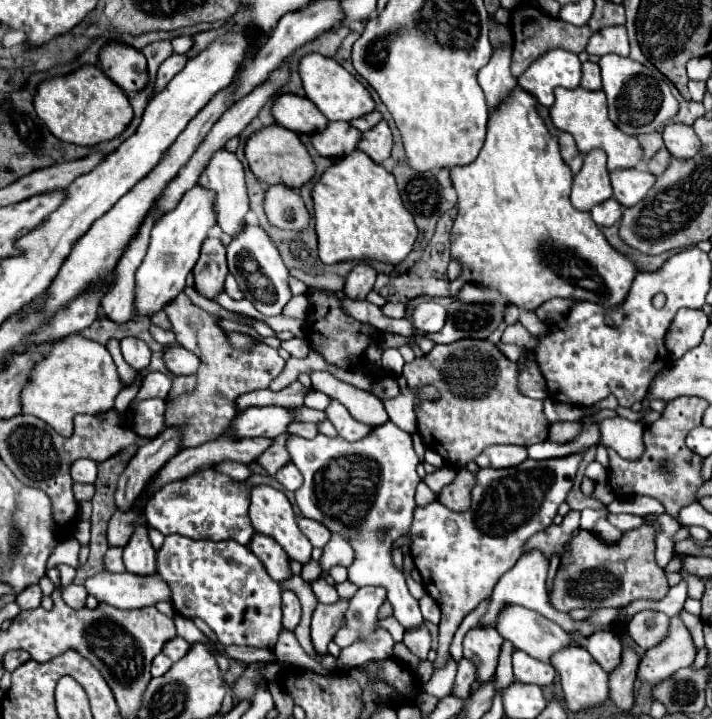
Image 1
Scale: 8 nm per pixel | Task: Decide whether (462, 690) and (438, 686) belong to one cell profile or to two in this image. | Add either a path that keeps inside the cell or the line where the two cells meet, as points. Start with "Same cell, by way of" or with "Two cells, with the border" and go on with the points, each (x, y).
Two cells, with the border (451, 694), (454, 683), (454, 676), (456, 676), (458, 663)

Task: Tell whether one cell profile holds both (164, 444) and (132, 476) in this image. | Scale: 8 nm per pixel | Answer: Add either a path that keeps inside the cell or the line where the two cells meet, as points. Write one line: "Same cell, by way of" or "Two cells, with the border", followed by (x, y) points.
Same cell, by way of (159, 455)

